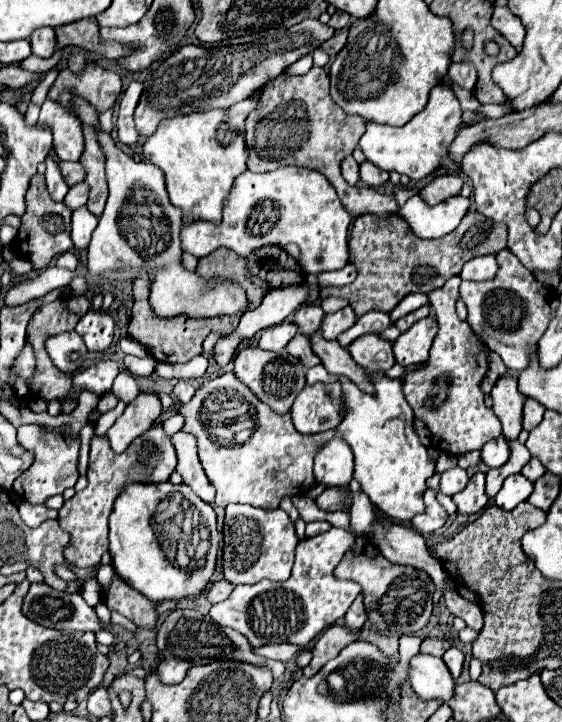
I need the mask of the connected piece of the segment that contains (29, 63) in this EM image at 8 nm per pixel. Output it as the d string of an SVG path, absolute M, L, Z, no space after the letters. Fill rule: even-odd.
M65 46L62 49L55 51L52 57L48 59L42 59L32 54L27 59L21 61L19 66L30 72L47 72L58 64L64 54L70 54L73 50L74 46Z

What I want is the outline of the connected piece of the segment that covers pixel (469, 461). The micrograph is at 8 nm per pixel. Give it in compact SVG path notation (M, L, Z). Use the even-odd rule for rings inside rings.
M480 450L471 451L458 456L458 465L463 469L476 466L481 461Z

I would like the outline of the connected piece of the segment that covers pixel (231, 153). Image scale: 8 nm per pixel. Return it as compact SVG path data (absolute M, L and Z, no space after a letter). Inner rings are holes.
M243 100L227 110L177 114L159 122L153 136L143 144L143 158L163 170L169 200L183 210L183 222L221 220L221 204L229 196L235 178L247 170L247 148L243 140L245 118L253 110L255 100Z

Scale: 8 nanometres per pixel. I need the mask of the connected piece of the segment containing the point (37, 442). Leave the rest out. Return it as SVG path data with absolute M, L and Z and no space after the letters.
M19 426L17 428L17 438L19 442L35 454L35 462L29 470L25 470L15 482L13 482L13 492L29 502L29 504L43 504L47 498L55 494L63 494L67 488L73 488L79 472L77 472L77 462L79 462L79 438L71 438L65 432L59 430L49 430L43 426Z

